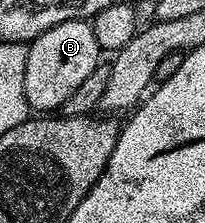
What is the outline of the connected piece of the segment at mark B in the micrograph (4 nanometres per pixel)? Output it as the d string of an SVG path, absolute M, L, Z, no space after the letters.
M77 19L65 21L47 29L39 37L35 37L28 44L27 73L23 73L23 89L29 102L30 108L37 113L53 113L60 109L91 77L91 72L99 66L99 57L103 52L99 41L95 41L93 24L88 19Z

